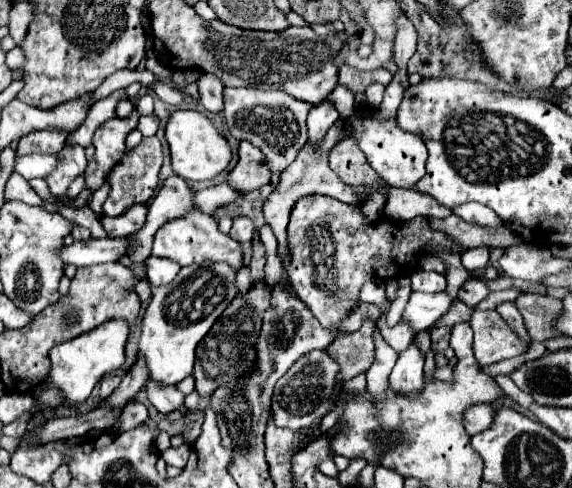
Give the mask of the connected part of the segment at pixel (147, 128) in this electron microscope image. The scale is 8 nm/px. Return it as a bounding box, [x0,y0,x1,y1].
[138,114,159,136]

